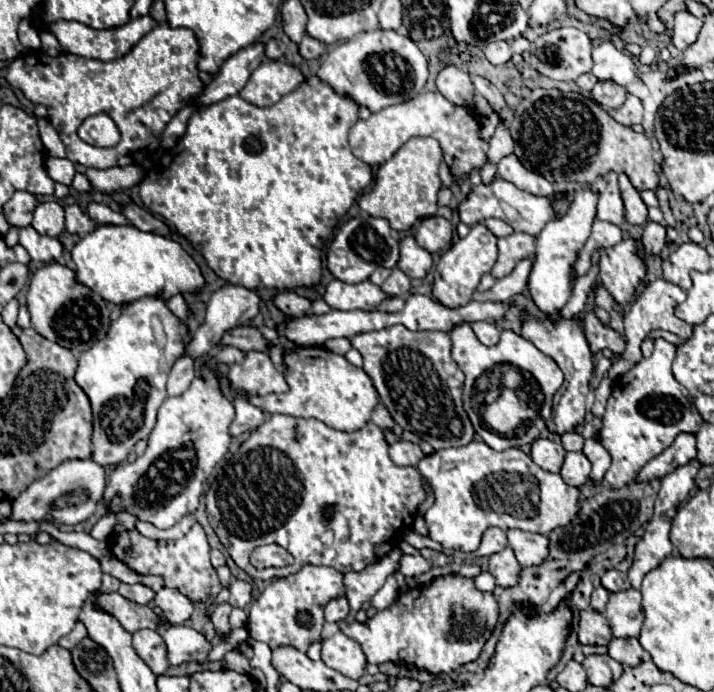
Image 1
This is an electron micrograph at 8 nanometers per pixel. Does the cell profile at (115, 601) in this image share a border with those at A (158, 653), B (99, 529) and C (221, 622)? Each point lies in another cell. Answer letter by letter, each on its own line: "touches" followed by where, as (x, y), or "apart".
A: touches (147, 628)
B: apart
C: apart

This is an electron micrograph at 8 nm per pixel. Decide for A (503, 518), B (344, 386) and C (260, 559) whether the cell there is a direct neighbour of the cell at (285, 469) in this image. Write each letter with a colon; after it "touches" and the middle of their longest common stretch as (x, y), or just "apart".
A: touches (420, 473)
B: touches (320, 420)
C: touches (265, 544)

